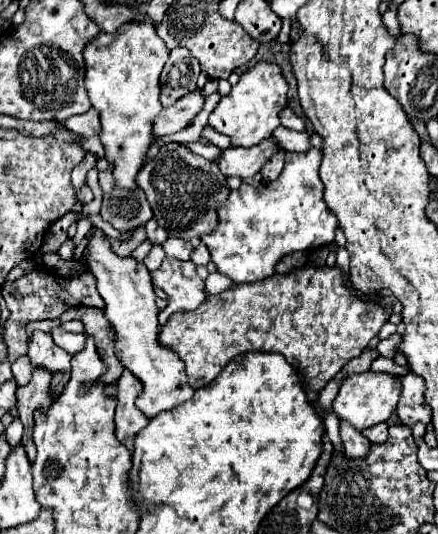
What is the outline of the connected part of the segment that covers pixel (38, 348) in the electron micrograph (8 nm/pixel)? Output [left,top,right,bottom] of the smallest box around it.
[28,331,72,399]

